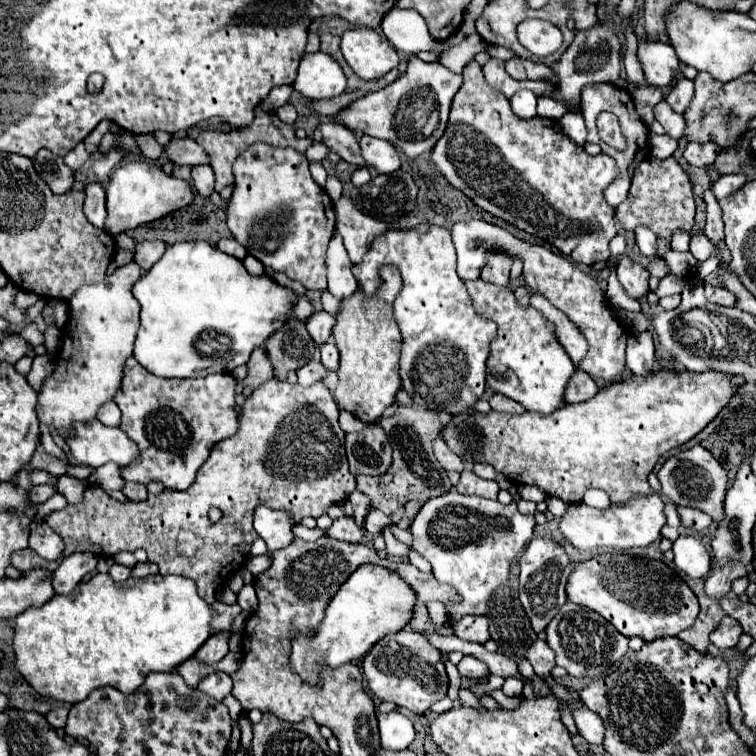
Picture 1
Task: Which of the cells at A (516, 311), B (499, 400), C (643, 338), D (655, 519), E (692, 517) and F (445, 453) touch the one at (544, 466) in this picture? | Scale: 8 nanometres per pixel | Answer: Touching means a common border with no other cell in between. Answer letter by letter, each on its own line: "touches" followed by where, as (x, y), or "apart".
A: touches (544, 413)
B: touches (508, 412)
C: touches (643, 376)
D: touches (631, 496)
E: apart
F: touches (453, 450)

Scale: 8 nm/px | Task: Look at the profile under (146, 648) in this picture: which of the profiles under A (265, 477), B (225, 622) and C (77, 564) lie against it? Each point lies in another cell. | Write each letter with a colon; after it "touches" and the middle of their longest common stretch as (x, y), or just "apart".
A: touches (191, 581)
B: touches (213, 618)
C: touches (71, 592)

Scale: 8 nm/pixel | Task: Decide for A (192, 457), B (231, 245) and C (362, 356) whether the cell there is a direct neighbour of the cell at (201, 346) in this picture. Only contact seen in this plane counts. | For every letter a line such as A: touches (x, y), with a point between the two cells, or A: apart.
A: touches (175, 378)
B: touches (229, 254)
C: apart

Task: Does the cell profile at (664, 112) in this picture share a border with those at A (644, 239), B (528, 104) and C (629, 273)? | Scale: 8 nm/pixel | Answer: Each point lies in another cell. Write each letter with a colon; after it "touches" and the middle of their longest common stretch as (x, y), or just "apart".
A: apart
B: apart
C: apart

